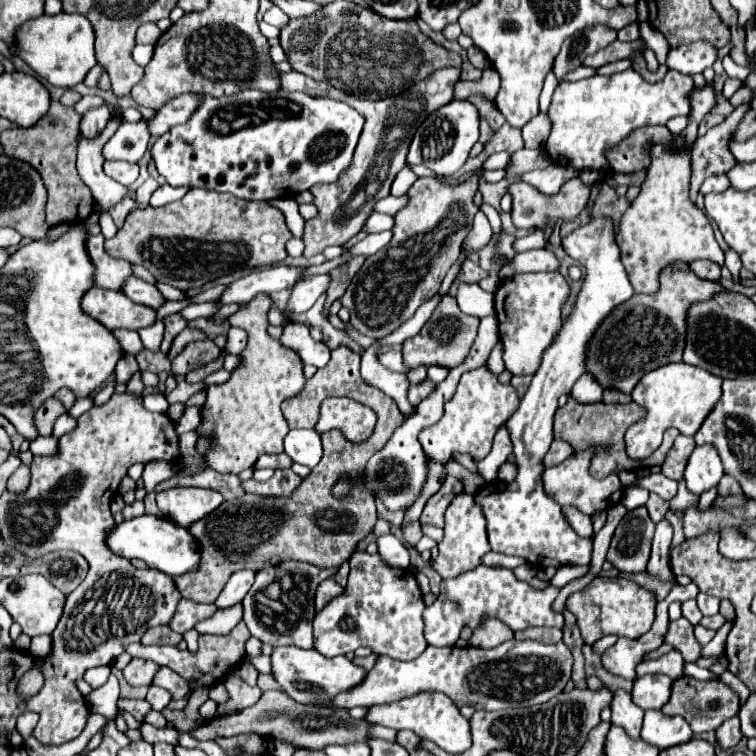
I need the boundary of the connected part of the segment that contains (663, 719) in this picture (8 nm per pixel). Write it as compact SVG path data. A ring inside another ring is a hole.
M646 711L644 715L644 727L642 727L642 739L654 747L668 749L680 743L686 743L692 739L692 729L688 721L680 715L668 717L662 711Z

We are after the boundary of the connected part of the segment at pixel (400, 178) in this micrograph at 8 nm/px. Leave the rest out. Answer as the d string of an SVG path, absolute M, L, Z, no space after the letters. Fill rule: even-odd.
M404 165L404 169L396 175L396 179L394 179L394 183L392 183L392 191L390 191L390 195L394 195L394 197L402 197L402 195L406 195L406 191L414 185L416 179L418 179L416 173L414 173L408 165Z

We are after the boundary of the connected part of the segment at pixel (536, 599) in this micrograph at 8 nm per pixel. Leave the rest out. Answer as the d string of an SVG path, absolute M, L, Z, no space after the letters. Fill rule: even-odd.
M478 565L454 579L444 579L440 583L438 599L424 611L424 639L428 641L428 645L452 647L456 645L464 627L470 627L474 631L488 617L500 619L512 631L522 631L528 627L562 629L564 617L552 609L556 595L556 587L534 589L526 581L516 579L510 569L490 569L486 565Z

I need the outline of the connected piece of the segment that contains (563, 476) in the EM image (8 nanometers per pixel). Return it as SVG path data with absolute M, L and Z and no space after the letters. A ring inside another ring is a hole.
M592 447L581 453L575 453L568 457L564 463L560 463L560 465L550 467L550 469L544 471L544 487L556 499L556 503L560 503L560 505L572 505L572 507L580 509L586 515L594 515L596 511L604 511L604 509L614 507L622 499L624 491L622 491L620 477L616 473L610 473L604 479L594 479L590 475L588 467L590 467L590 460L593 455L594 448Z

